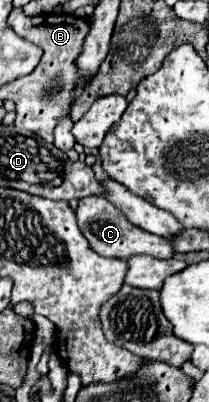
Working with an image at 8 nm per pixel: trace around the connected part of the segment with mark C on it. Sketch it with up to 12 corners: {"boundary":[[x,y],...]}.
{"boundary":[[105,197],[81,199],[77,225],[103,257],[175,257]]}

